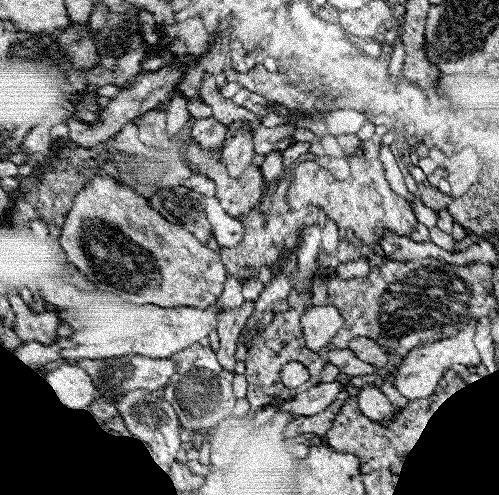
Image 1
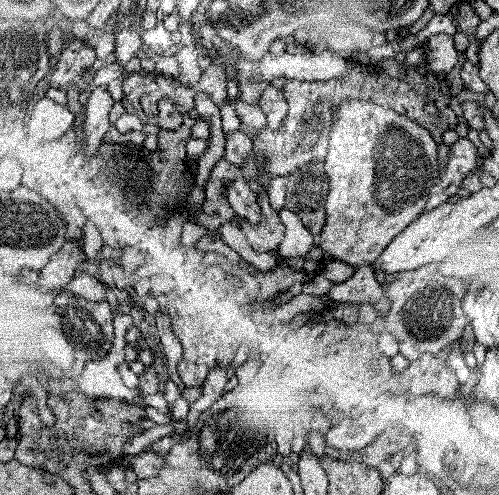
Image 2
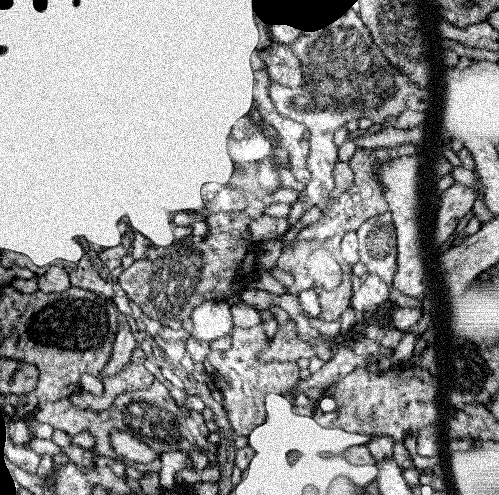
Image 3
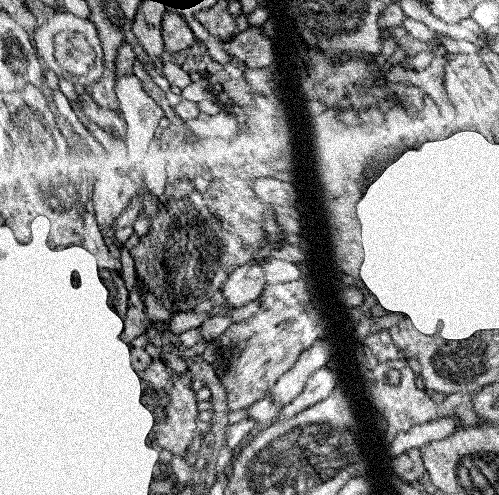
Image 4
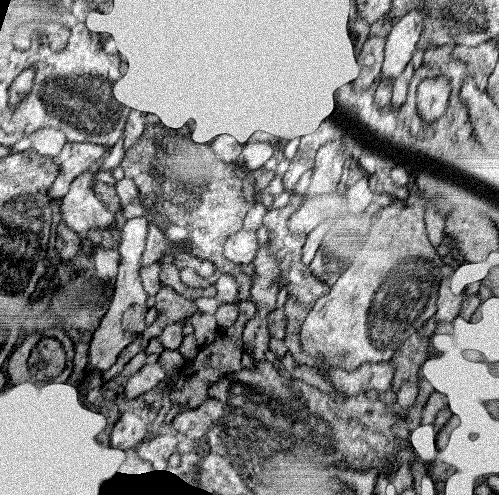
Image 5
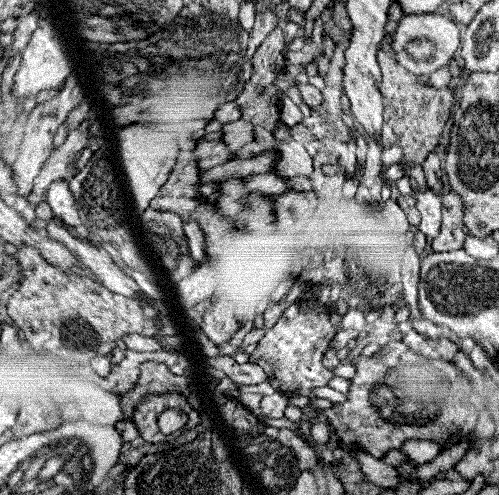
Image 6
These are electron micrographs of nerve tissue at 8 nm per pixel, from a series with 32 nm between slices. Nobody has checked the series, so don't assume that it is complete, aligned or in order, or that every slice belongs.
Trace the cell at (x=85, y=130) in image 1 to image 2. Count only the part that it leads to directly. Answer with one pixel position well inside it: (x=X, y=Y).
(x=327, y=66)

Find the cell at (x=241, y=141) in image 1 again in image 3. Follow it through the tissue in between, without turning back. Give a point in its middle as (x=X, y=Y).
(x=323, y=268)

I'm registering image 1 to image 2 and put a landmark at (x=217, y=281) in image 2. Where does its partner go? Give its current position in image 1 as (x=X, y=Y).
(x=309, y=179)

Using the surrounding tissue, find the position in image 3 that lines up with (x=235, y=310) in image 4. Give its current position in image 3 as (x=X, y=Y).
(x=208, y=338)

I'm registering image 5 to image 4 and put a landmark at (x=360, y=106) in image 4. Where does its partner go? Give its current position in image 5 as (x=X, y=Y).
(x=377, y=406)

